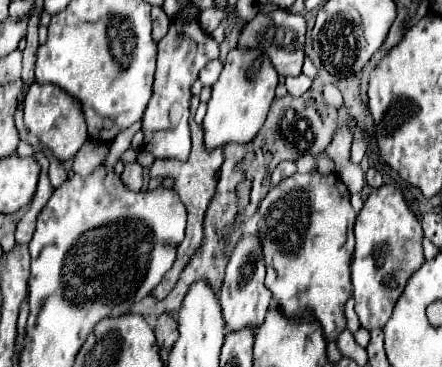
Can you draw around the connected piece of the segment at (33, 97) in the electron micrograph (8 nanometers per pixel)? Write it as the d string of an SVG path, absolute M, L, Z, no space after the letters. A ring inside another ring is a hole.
M36 82L30 86L24 100L24 124L60 162L74 158L88 138L80 102L58 86L40 86Z

